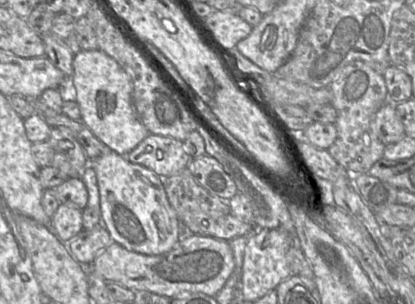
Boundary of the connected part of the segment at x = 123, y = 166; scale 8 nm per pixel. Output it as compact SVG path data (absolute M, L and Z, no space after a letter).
M108 151L90 165L97 174L102 224L112 240L127 250L146 255L171 250L182 237L183 226L168 201L163 178L114 151Z

